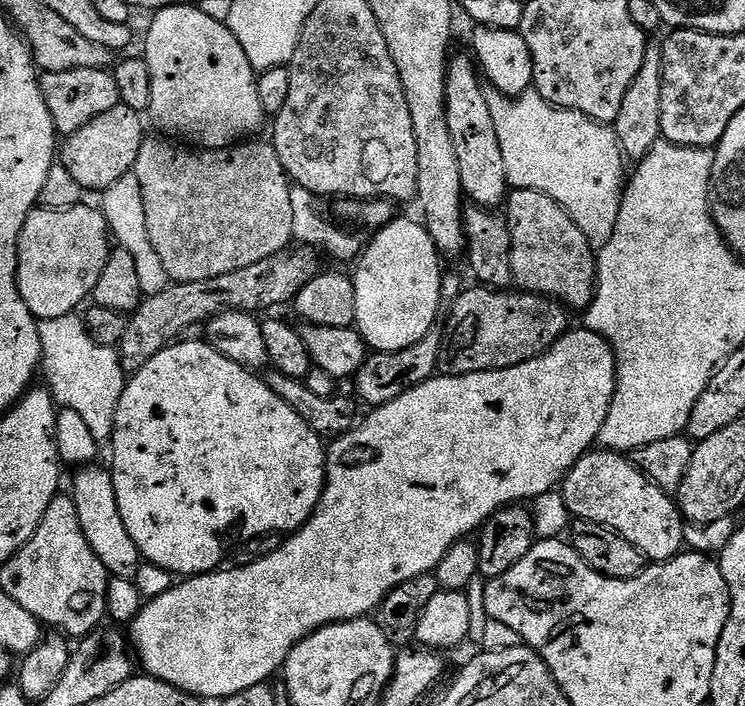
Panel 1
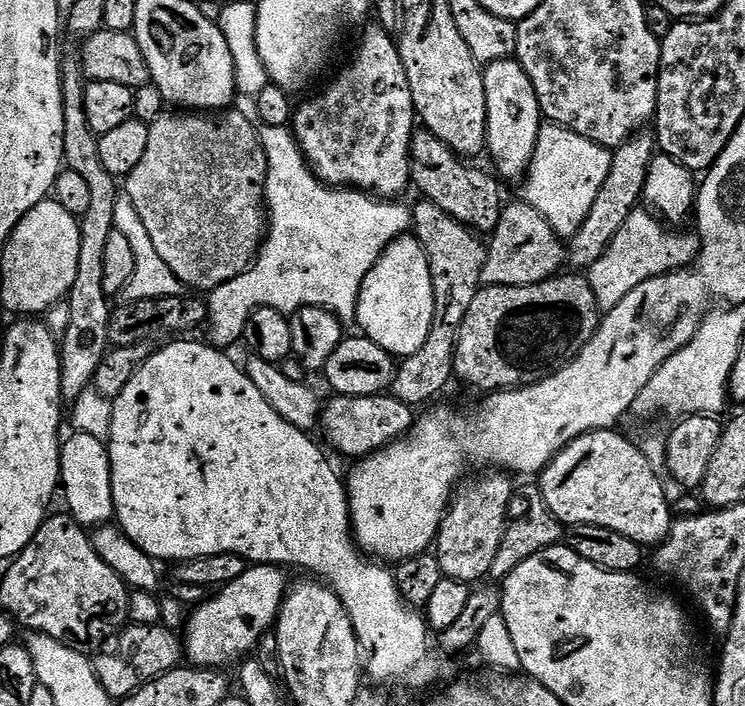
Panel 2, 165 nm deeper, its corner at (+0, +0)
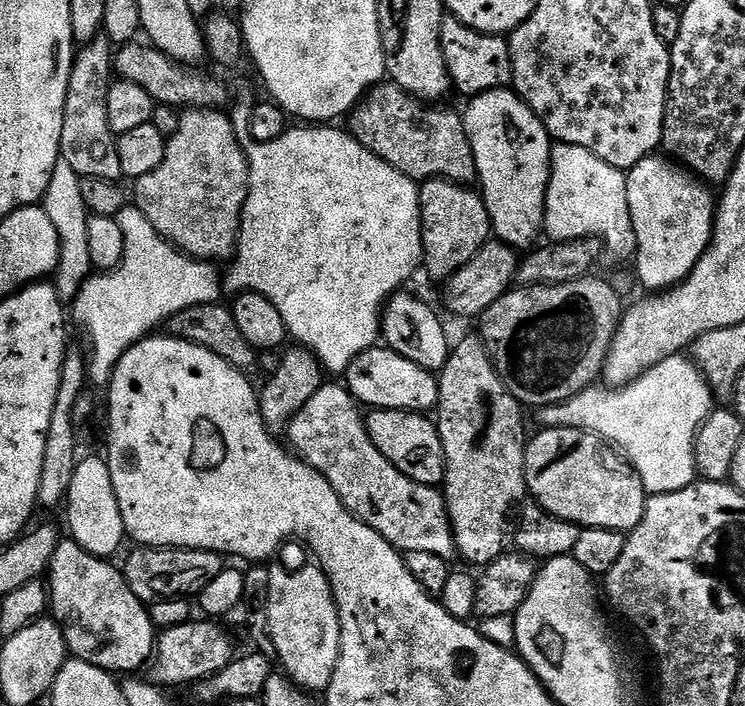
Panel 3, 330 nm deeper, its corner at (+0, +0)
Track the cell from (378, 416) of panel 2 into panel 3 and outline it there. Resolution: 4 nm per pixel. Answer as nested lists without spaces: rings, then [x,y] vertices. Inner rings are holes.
[[[373,409],[365,417],[367,432],[379,452],[411,481],[439,487],[445,476],[445,454],[435,423],[423,413]]]

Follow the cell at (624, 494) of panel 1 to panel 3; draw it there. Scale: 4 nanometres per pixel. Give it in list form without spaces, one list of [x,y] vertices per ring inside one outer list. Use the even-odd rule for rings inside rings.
[[[558,427],[540,430],[525,445],[526,476],[529,495],[552,516],[578,524],[582,528],[616,529],[628,533],[638,526],[647,504],[647,493],[639,474],[613,447],[592,432],[577,428]]]

